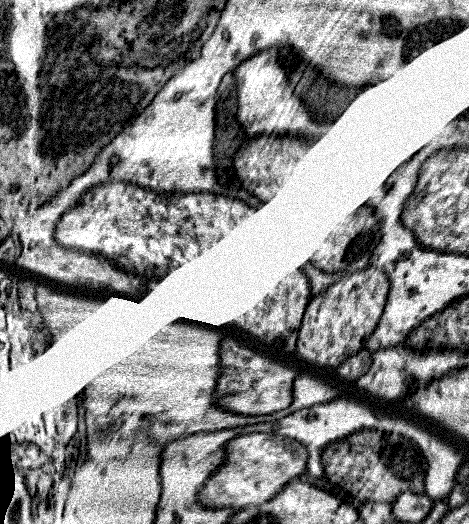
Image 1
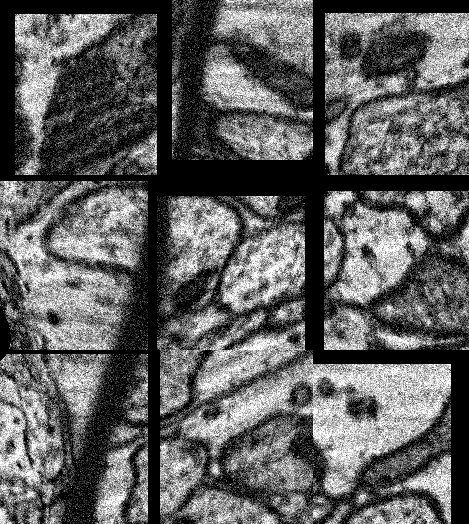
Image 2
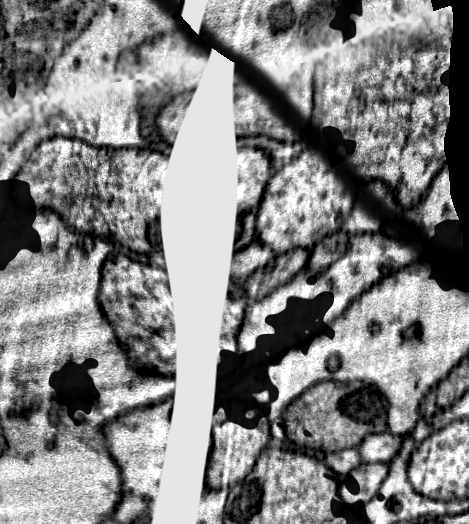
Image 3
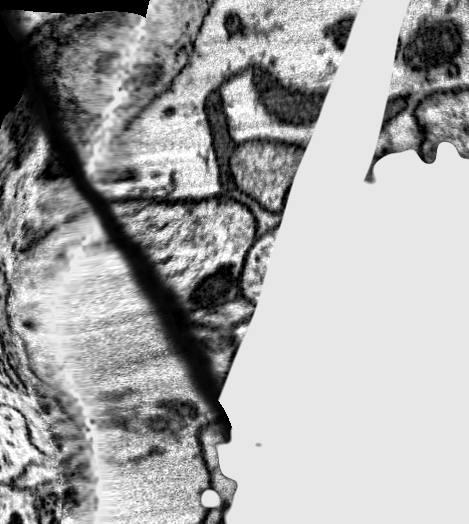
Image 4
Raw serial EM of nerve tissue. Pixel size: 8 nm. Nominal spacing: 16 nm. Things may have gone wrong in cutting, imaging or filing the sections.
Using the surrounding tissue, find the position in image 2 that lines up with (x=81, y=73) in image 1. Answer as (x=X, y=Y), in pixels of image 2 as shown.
(x=91, y=108)

